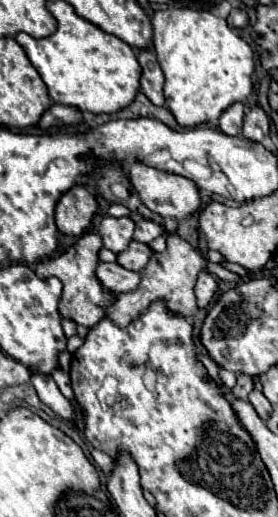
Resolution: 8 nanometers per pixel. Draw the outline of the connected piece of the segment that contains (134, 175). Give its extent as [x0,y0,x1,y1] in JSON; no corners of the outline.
[130,163,200,219]

